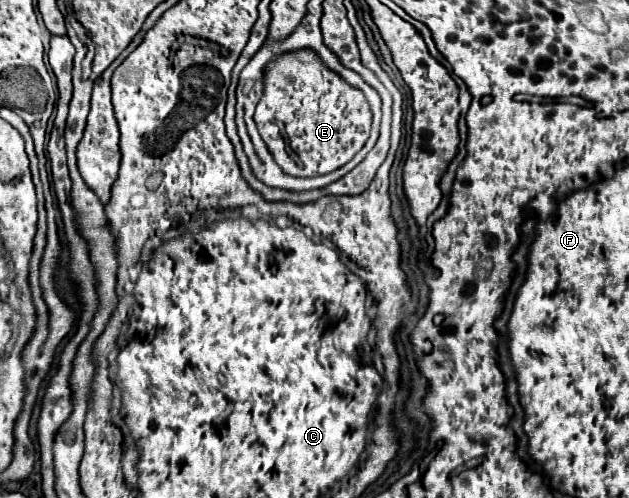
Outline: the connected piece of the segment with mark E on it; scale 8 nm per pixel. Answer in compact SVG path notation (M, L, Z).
M299 48L297 52L285 52L275 60L269 60L263 72L263 96L257 108L267 110L273 120L285 126L289 146L301 162L301 172L293 172L293 160L289 160L289 148L283 148L283 136L279 134L279 142L269 140L265 124L263 140L273 152L275 162L287 174L321 176L333 172L347 164L363 148L371 128L371 108L365 94L359 88L353 88L337 72L327 68L313 50Z

